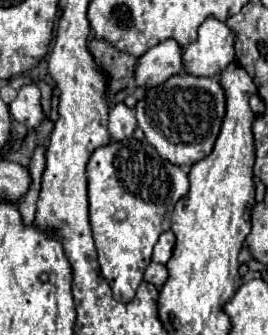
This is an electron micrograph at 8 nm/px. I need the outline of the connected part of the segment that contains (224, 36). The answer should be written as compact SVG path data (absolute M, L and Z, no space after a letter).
M210 16L204 20L204 24L198 28L198 38L184 48L184 66L188 74L192 76L216 76L220 70L226 70L226 66L234 60L234 40L236 32L232 32L226 22L216 20Z

